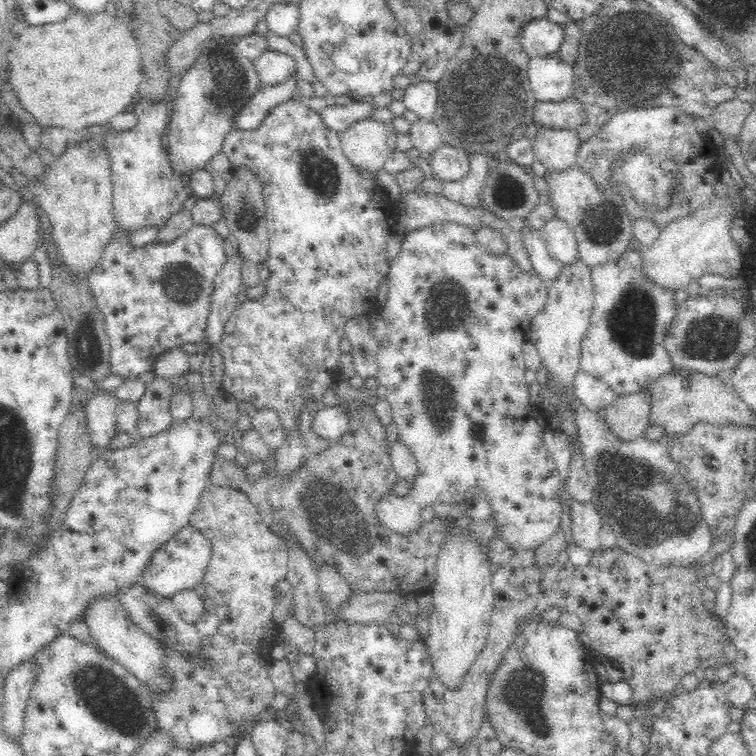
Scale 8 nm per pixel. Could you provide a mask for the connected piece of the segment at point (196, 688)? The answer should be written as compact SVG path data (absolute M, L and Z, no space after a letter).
M208 482L202 492L200 492L200 498L192 512L189 524L195 525L196 528L203 532L203 535L211 540L213 553L208 563L206 572L203 576L203 585L205 586L206 596L212 599L213 605L215 606L214 612L218 617L218 626L216 632L210 637L198 637L196 640L196 645L192 649L186 651L179 647L174 647L160 641L160 664L156 666L157 680L149 681L148 684L143 683L148 689L148 694L152 697L152 711L154 711L154 720L156 721L156 726L154 726L154 731L164 735L164 739L168 739L169 749L180 748L180 750L188 750L188 752L198 753L202 752L206 748L209 748L214 742L224 741L228 736L232 736L234 732L238 732L242 726L250 728L252 725L256 724L259 720L265 719L268 716L272 716L274 711L272 704L274 704L274 699L276 693L279 691L278 688L274 687L272 679L270 679L270 666L275 664L276 660L272 659L271 650L275 643L278 642L278 623L279 619L275 614L275 597L274 597L274 587L276 582L283 580L287 575L287 552L286 552L286 541L282 535L274 532L262 518L256 505L251 501L251 498L244 492L241 488L237 486L216 486Z

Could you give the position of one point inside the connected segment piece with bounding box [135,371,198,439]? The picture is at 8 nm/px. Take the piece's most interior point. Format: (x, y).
(153, 411)

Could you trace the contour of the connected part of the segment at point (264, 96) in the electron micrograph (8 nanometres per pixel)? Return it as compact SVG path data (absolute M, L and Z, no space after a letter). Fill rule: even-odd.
M295 71L288 76L288 80L277 84L276 87L260 85L258 92L250 98L246 106L239 112L240 116L236 119L238 129L252 130L262 125L268 119L273 108L284 104L292 96L299 94L296 84L298 84L298 74Z

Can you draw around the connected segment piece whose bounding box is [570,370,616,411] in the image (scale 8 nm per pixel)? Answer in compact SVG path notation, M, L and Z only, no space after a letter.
M582 370L575 375L570 387L576 397L596 411L602 411L616 396L602 380L597 380Z

